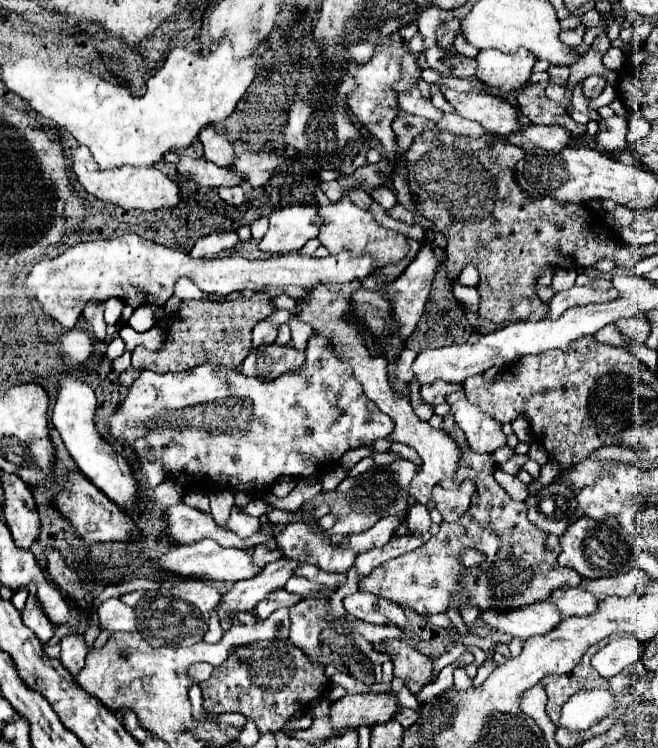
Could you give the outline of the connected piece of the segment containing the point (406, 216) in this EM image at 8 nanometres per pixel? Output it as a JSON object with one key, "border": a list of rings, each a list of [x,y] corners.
{"border":[[[396,204],[396,206],[390,210],[390,216],[394,216],[394,218],[400,220],[400,222],[414,224],[414,214],[412,214],[408,208],[404,208],[402,204]]]}

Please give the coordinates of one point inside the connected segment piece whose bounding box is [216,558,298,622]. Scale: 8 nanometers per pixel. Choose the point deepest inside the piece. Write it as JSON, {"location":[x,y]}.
{"location":[244,595]}

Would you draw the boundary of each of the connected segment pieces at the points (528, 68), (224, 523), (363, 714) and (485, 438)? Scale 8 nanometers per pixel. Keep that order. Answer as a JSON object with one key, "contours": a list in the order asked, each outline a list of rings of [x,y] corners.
{"contours":[[[[520,48],[516,54],[504,54],[500,50],[480,50],[476,62],[476,78],[480,82],[502,92],[510,92],[522,88],[528,82],[536,56],[526,48]]],[[[212,492],[210,494],[210,506],[212,506],[210,514],[212,514],[214,522],[220,528],[228,530],[228,516],[234,508],[234,496],[230,492]]],[[[346,694],[342,700],[332,704],[330,718],[340,732],[344,726],[374,726],[376,722],[392,720],[402,710],[398,694]]],[[[452,392],[450,396],[446,396],[446,404],[450,406],[450,414],[466,434],[468,444],[474,452],[492,454],[496,448],[506,444],[502,424],[470,404],[464,392]]]]}

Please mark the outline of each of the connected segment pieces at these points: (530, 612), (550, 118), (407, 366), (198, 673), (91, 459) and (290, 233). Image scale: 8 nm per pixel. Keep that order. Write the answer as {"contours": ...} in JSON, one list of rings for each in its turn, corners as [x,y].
{"contours":[[[[538,602],[530,604],[526,608],[518,608],[508,614],[498,614],[494,610],[484,612],[482,620],[498,632],[508,632],[512,636],[518,636],[522,640],[528,640],[532,636],[542,636],[550,630],[554,630],[564,616],[554,608],[550,602]]],[[[538,82],[538,84],[528,84],[528,86],[524,86],[518,92],[516,100],[518,100],[518,108],[522,110],[522,114],[528,116],[532,124],[562,126],[574,138],[576,136],[584,136],[586,134],[586,126],[576,124],[558,102],[550,100],[544,94],[544,88],[546,88],[546,82]]],[[[404,348],[396,366],[396,376],[400,376],[400,380],[412,380],[414,372],[412,372],[412,362],[416,358],[416,352],[410,348]]],[[[198,664],[194,668],[190,668],[190,678],[194,678],[194,684],[206,680],[212,674],[212,666],[210,664]]],[[[60,370],[56,374],[56,378],[58,378],[58,396],[56,396],[56,406],[54,406],[54,414],[52,414],[52,424],[60,432],[76,466],[96,488],[100,488],[120,508],[138,510],[138,506],[136,506],[138,486],[134,482],[128,462],[120,454],[116,454],[110,444],[106,444],[106,442],[102,444],[102,436],[94,428],[94,412],[96,412],[94,390],[86,382],[70,376],[66,370]]],[[[288,206],[270,214],[266,236],[258,248],[266,254],[298,252],[310,238],[318,236],[322,218],[316,214],[316,206]]]]}

